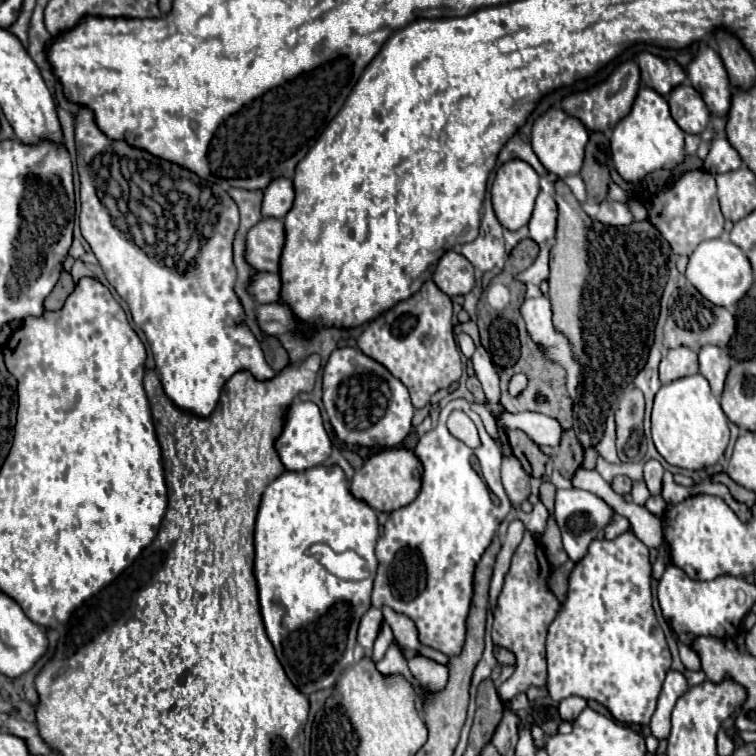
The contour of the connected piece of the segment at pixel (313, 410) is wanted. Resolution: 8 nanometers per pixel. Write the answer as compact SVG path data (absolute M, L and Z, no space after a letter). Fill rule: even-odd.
M294 400L288 406L288 412L286 412L284 424L282 424L282 432L274 440L274 448L278 452L280 462L290 472L298 472L298 470L306 470L306 468L314 468L314 466L322 464L330 456L332 442L330 442L330 438L328 438L328 434L324 430L318 406L312 404L312 402Z

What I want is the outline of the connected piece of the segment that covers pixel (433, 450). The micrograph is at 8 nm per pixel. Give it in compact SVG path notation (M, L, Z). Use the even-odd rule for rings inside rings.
M464 398L452 400L440 410L438 426L426 432L414 448L414 454L424 468L420 494L412 504L390 512L384 524L384 538L380 538L376 544L378 572L372 590L374 608L390 606L394 612L412 618L418 628L418 640L430 648L444 652L446 656L458 656L458 652L462 650L466 636L466 616L474 592L474 568L482 552L492 542L498 524L506 516L506 510L492 504L488 486L470 464L474 450L458 438L452 438L452 434L448 432L446 420L452 410L466 412L474 420L478 434L482 434L482 438L490 438L482 426L480 416L470 410L470 404ZM404 546L420 550L428 572L426 590L412 602L398 602L388 588L388 564Z

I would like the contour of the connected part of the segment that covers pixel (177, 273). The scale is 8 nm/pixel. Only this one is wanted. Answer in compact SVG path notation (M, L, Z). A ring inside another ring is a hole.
M80 108L80 114L76 118L76 150L80 174L82 236L102 264L108 282L116 288L122 300L128 302L134 324L144 330L154 354L156 372L162 380L166 396L174 402L174 406L190 412L192 416L208 418L218 404L222 386L236 372L250 370L252 376L260 382L272 380L274 370L266 364L256 338L246 326L238 324L244 312L234 294L236 268L232 262L232 240L238 228L236 202L218 184L202 180L182 166L160 160L144 150L128 146L126 142L108 140L98 130L88 108ZM116 200L126 202L116 208ZM110 214L128 236L114 224Z

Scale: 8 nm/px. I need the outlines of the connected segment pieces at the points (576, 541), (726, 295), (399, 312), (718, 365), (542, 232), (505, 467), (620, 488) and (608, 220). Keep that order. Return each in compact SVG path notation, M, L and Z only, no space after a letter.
M568 488L556 492L556 522L562 532L564 550L572 562L578 562L586 552L592 540L602 536L602 530L612 524L614 520L614 508L608 506L600 496L580 490L580 488Z
M726 238L704 240L702 244L698 244L698 248L688 258L686 278L694 288L698 288L698 292L702 292L702 296L706 296L706 300L724 308L736 304L750 290L754 282L746 254Z
M432 280L414 296L390 308L388 316L384 312L380 318L372 320L358 338L358 350L380 362L410 390L414 408L428 404L432 394L448 388L462 376L460 352L452 334L452 302Z
M706 346L698 352L700 362L700 374L710 382L712 394L718 398L724 388L724 380L730 370L730 356L724 348L718 346Z
M542 178L542 188L536 198L536 206L532 218L528 222L530 238L538 244L552 240L556 234L556 202L554 202L554 188L552 184Z
M514 456L504 458L502 462L502 484L514 506L520 506L520 502L530 496L530 476L522 470Z
M616 476L610 486L616 494L628 494L630 488L632 488L632 480L628 476Z
M602 200L596 220L602 222L602 224L608 224L608 226L626 226L634 218L632 218L630 210L624 204L612 202L612 200Z

